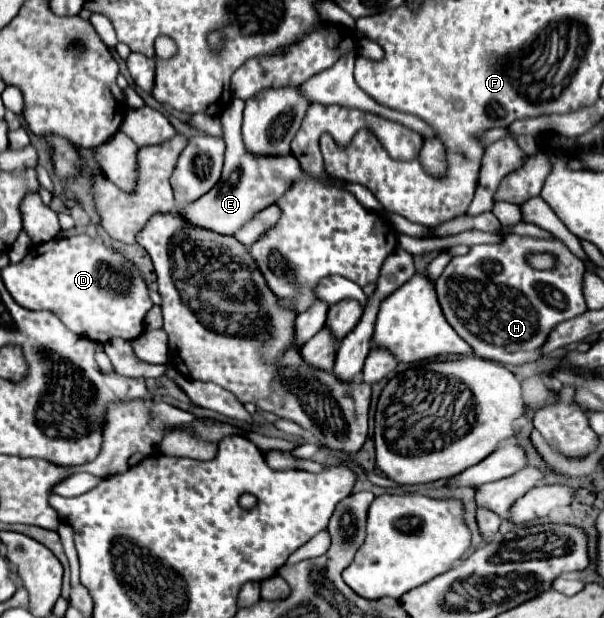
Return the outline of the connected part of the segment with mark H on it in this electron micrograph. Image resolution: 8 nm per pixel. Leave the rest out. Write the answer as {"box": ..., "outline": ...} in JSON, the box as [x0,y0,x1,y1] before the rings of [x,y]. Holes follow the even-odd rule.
{"box":[437,234,587,364],"outline":[[[509,234],[505,236],[503,244],[473,246],[467,256],[453,258],[437,278],[437,296],[447,322],[473,348],[475,356],[501,364],[527,364],[541,358],[539,350],[547,342],[555,324],[587,312],[587,304],[581,292],[583,274],[585,264],[573,256],[561,240],[535,240]],[[529,254],[551,254],[559,264],[549,270],[535,270],[531,264],[527,264]]]}

